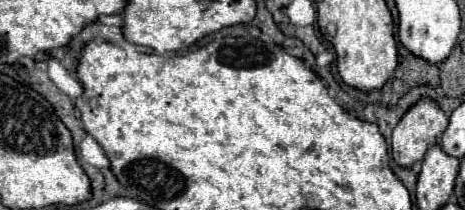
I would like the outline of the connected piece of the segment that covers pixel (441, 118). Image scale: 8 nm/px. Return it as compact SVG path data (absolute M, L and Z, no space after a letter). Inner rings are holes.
M427 98L417 102L393 130L393 160L401 168L411 168L415 162L421 162L427 148L439 142L447 122L449 118L435 102Z

